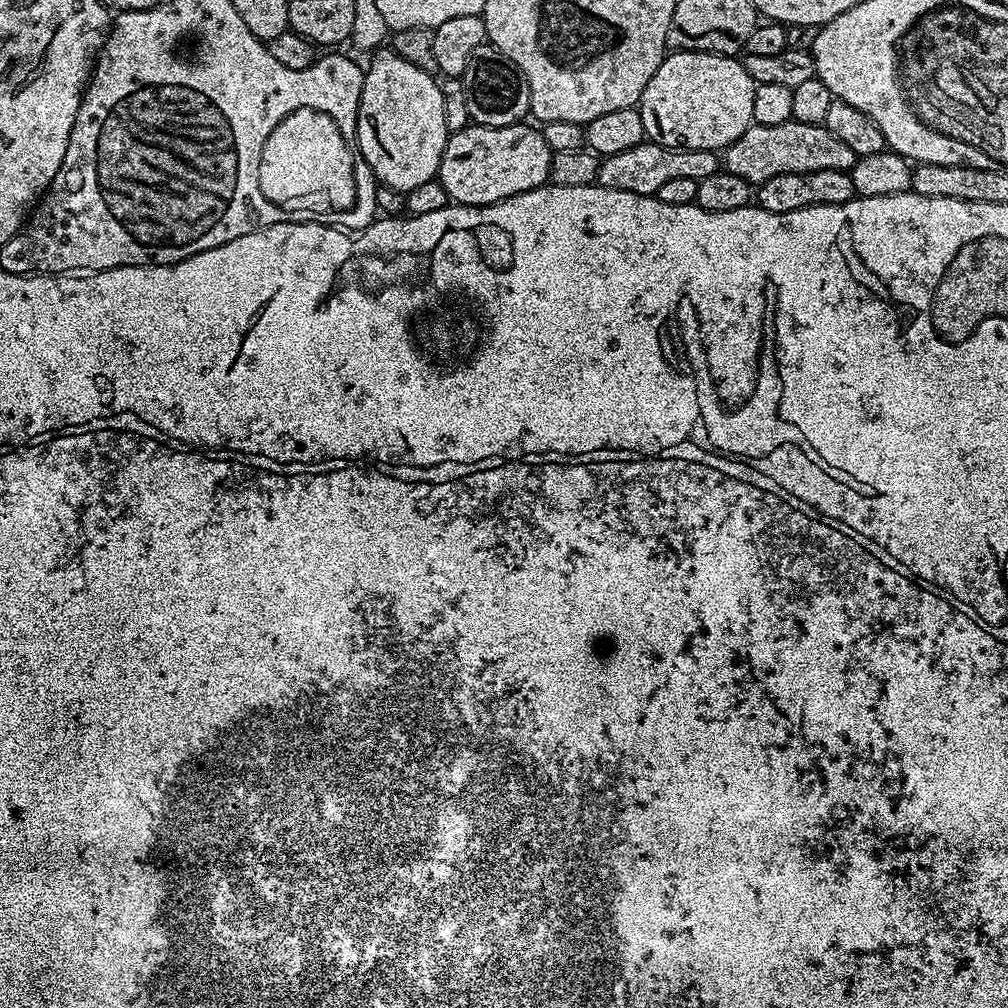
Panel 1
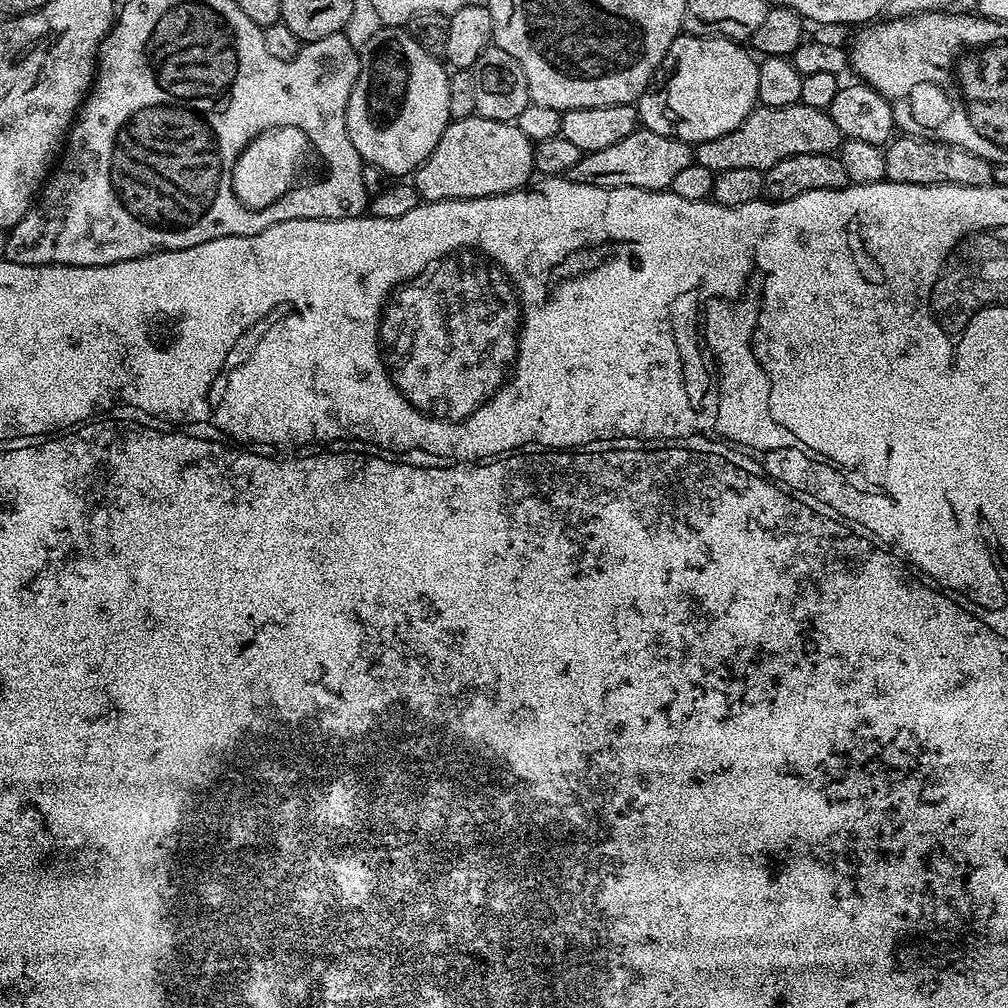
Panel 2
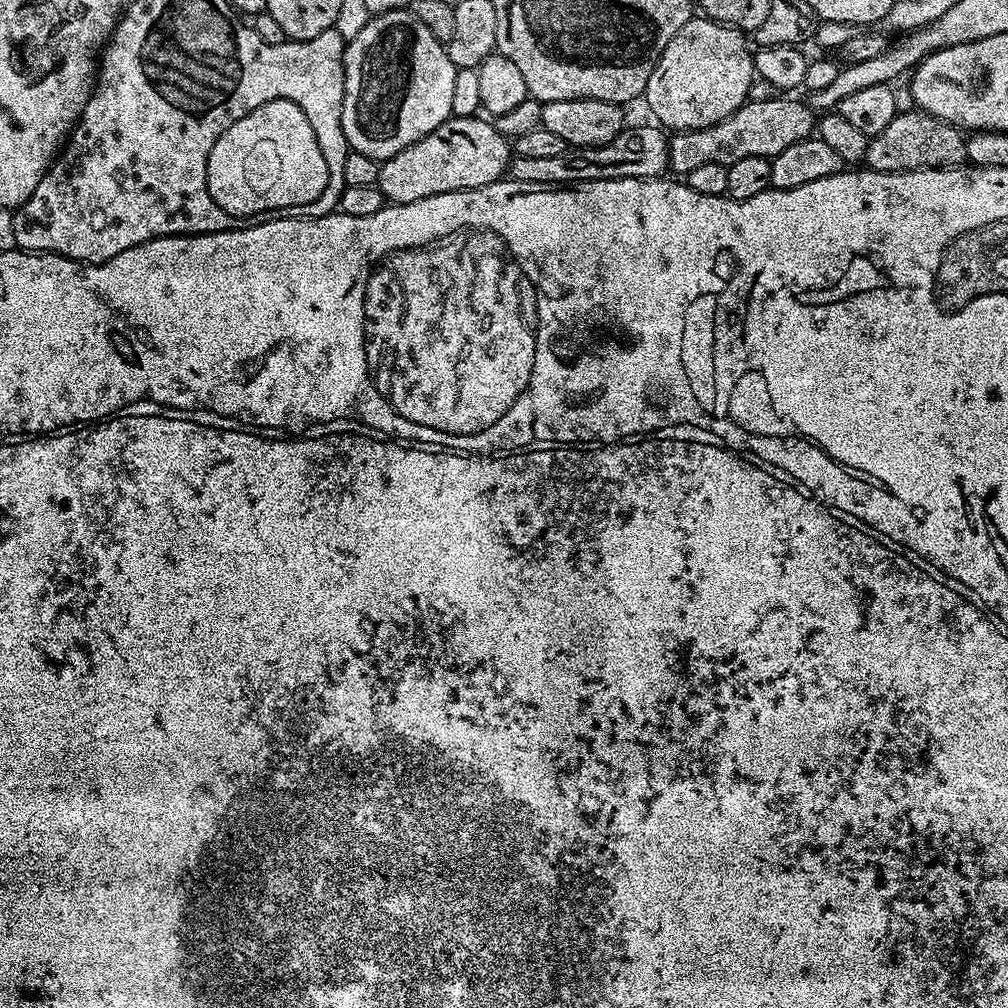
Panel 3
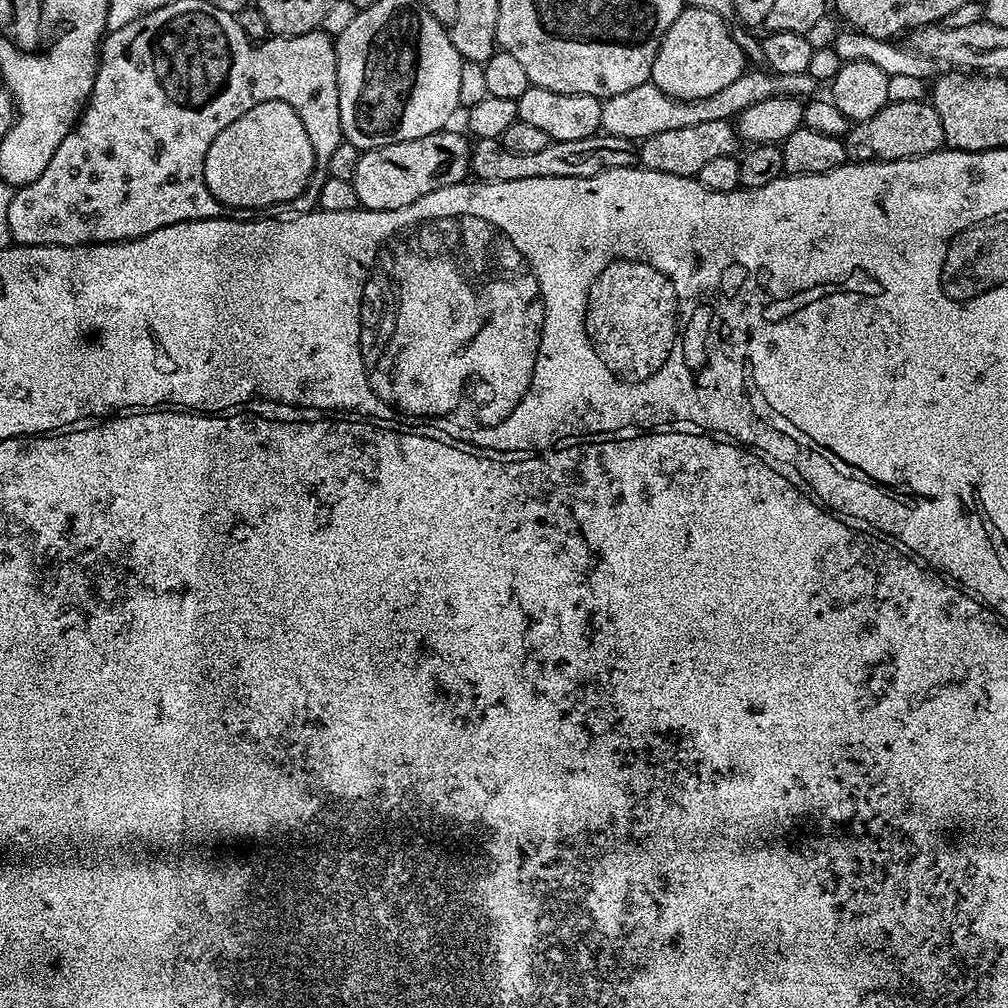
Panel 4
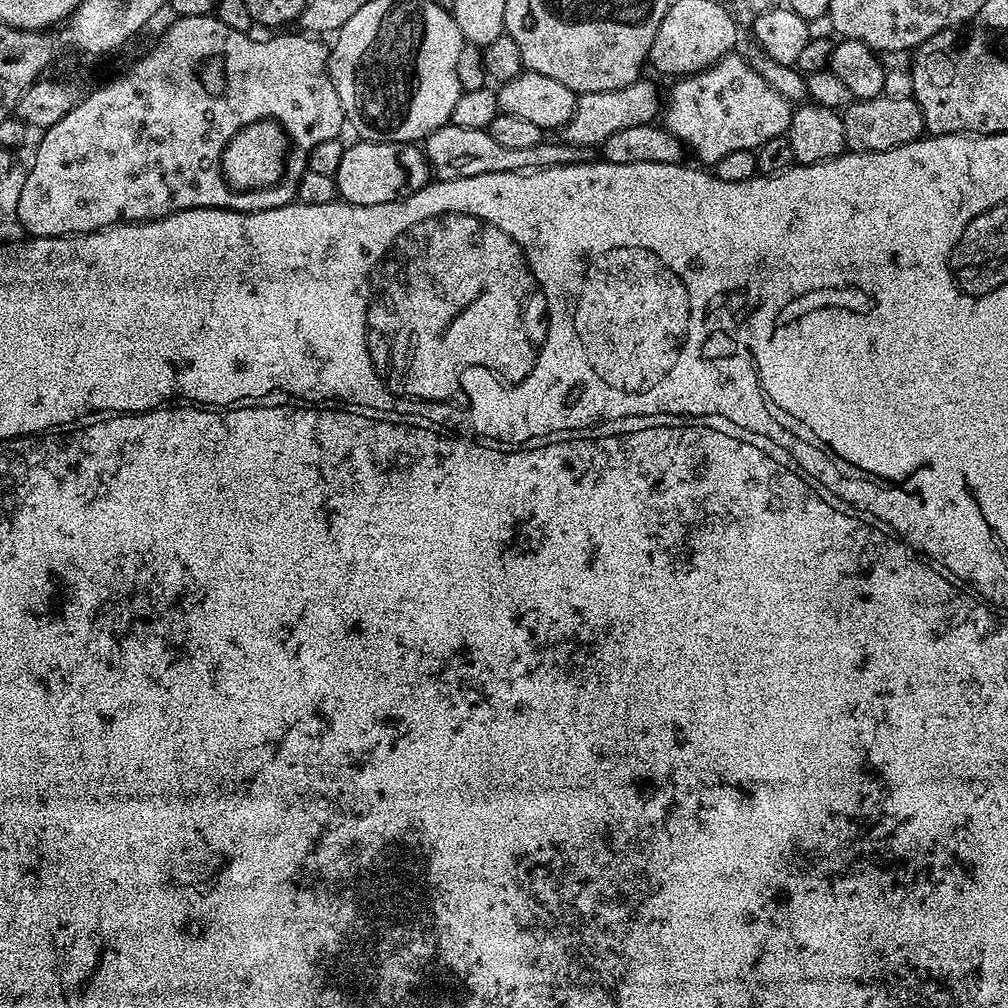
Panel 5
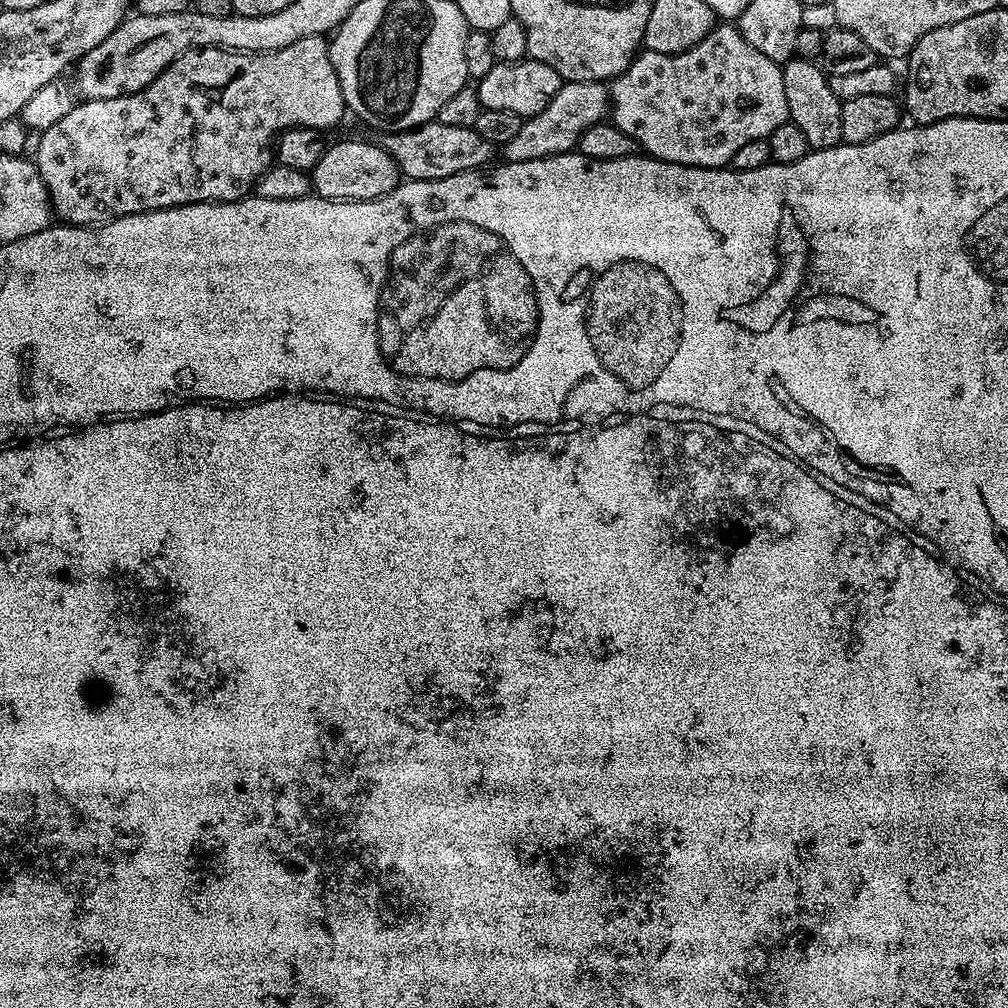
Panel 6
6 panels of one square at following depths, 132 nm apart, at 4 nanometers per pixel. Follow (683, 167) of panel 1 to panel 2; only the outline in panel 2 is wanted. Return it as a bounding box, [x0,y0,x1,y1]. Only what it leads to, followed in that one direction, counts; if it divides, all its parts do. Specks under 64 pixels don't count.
[566,126,693,192]

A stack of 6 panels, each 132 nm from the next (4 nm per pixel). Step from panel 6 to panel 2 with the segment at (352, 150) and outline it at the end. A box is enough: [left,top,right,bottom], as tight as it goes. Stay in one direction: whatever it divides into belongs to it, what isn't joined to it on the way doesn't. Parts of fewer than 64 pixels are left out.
[416,114,534,202]

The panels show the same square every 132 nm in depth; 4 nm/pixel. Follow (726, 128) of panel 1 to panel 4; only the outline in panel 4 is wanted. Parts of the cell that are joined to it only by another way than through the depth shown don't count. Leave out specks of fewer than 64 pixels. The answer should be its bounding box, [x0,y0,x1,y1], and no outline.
[651,8,746,100]

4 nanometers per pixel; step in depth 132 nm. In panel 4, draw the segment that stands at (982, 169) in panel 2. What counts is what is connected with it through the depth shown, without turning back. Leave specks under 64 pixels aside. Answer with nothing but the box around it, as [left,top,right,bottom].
[844,99,945,162]

